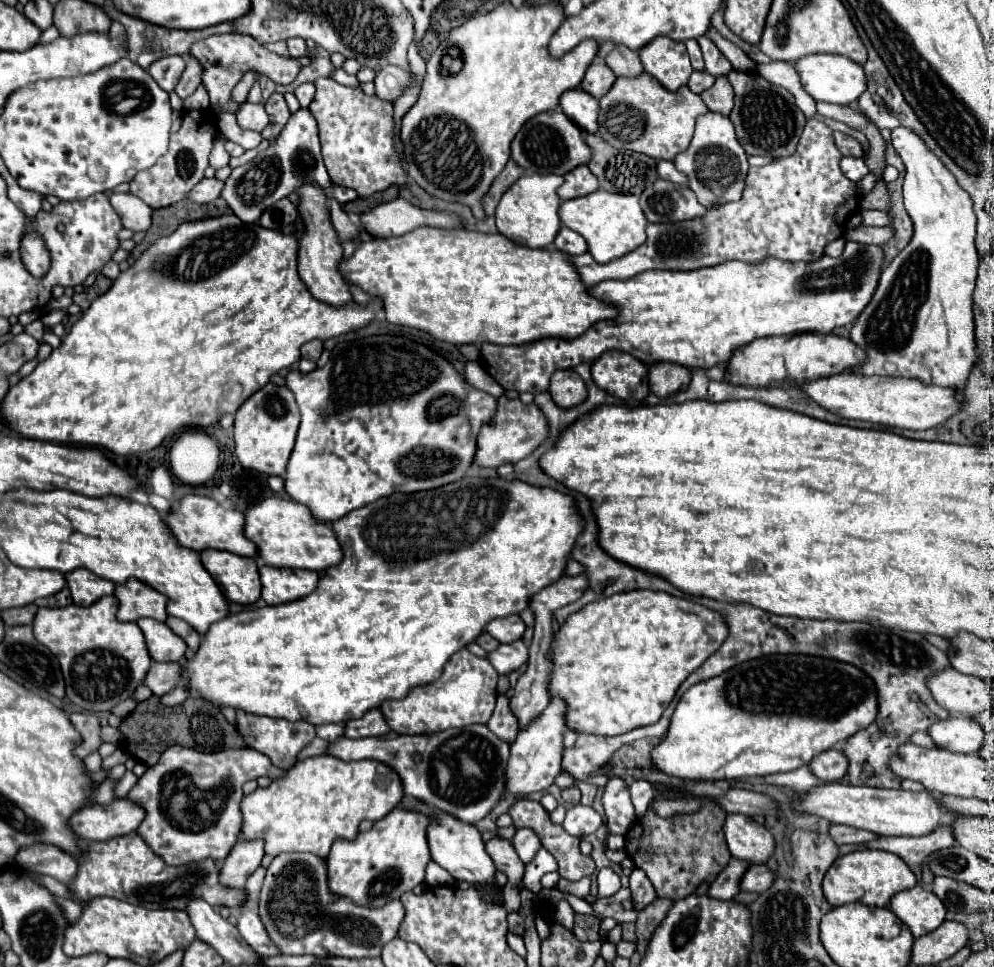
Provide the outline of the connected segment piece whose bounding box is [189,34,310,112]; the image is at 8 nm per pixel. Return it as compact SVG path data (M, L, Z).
M221 34L221 36L203 38L203 40L199 40L199 42L195 42L191 46L189 54L195 56L201 62L201 66L203 66L201 84L209 92L211 104L217 108L217 112L223 112L223 110L235 112L239 108L237 104L231 102L231 90L243 78L245 72L255 70L257 76L269 76L277 84L291 84L297 78L299 70L310 63L307 56L301 58L283 58L279 54L273 54L263 44L259 44L255 38L243 36L243 34Z

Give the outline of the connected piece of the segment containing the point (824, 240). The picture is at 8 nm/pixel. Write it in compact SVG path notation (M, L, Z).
M809 120L801 138L799 138L799 144L797 144L797 152L793 156L787 156L787 158L779 158L775 160L773 164L769 166L763 166L763 168L749 168L749 174L747 174L747 182L745 182L745 190L743 190L743 198L739 202L727 202L723 206L717 206L717 210L707 210L707 214L703 218L695 218L695 220L687 220L687 222L677 222L677 224L647 224L647 240L643 246L639 246L637 250L621 256L619 260L611 260L607 264L599 264L591 258L591 254L581 254L581 256L569 256L569 262L575 266L577 274L579 274L579 280L585 284L585 286L595 286L603 280L629 280L645 270L697 270L697 268L705 268L705 266L717 266L717 264L723 264L723 262L729 262L729 260L741 260L741 262L747 262L747 264L759 264L763 262L765 258L773 256L773 258L781 258L781 260L787 260L787 262L813 262L817 258L823 256L823 248L837 240L841 234L843 234L843 226L847 222L847 218L851 216L851 212L857 210L859 206L859 192L855 188L855 184L851 184L851 180L847 180L843 176L843 172L839 170L839 160L843 156L839 154L833 138L831 138L831 128L825 126L823 122L819 120Z

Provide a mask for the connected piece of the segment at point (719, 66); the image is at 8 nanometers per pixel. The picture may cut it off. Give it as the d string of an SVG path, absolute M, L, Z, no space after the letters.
M701 36L699 40L699 46L701 46L701 52L703 52L703 60L705 60L705 70L719 78L719 76L727 76L729 70L731 70L731 64L729 60L717 50L717 46L709 40L709 36Z

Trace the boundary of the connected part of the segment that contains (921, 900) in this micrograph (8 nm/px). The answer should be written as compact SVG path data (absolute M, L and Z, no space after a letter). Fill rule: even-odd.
M919 884L909 890L897 892L891 898L889 906L895 916L909 926L915 938L933 932L945 920L945 906L941 904L941 900L933 892L923 890Z

